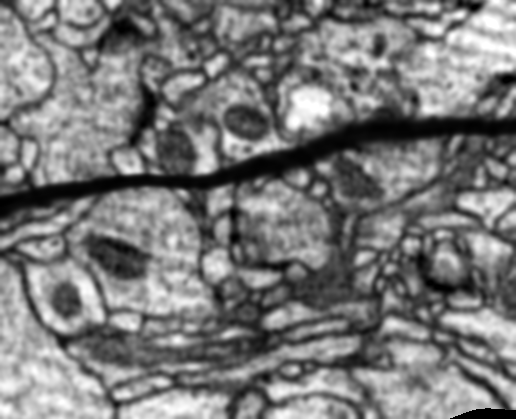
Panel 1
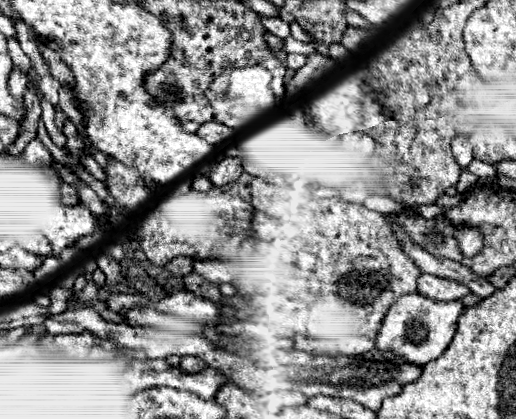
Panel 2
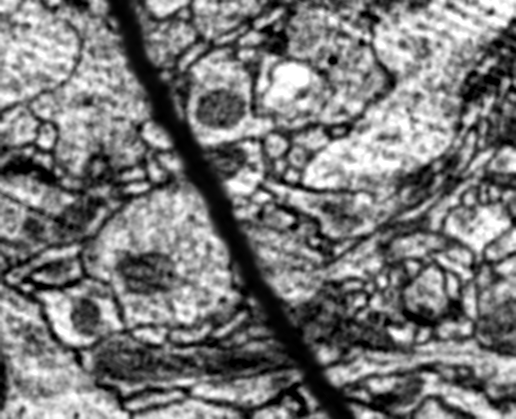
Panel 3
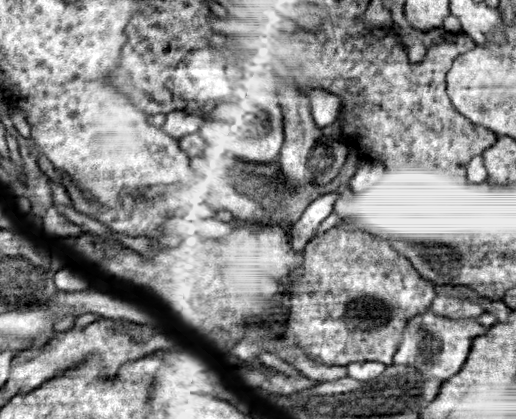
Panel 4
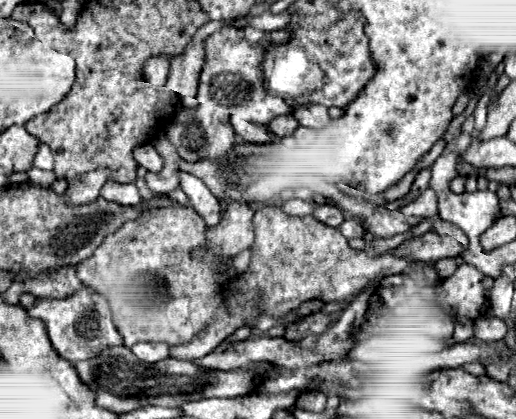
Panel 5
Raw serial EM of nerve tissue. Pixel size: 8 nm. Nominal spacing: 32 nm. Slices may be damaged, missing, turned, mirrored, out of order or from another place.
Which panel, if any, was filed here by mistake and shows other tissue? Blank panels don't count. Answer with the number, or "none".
none

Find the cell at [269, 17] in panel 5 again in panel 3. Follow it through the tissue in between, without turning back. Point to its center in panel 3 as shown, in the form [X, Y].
[257, 38]

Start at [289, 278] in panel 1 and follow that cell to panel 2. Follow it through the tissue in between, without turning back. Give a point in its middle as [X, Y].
[183, 266]

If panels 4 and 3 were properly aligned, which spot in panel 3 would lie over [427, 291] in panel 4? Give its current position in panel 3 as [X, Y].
[86, 253]

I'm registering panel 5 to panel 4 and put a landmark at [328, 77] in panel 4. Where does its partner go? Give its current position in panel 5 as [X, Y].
[153, 41]

